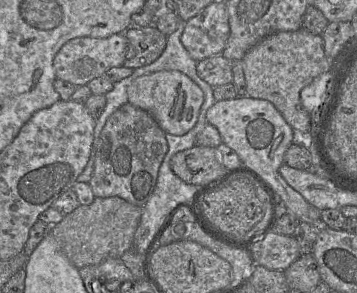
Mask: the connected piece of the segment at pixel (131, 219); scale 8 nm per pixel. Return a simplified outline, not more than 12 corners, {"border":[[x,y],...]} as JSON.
{"border":[[95,197],[50,226],[77,268],[132,248],[143,206]]}

